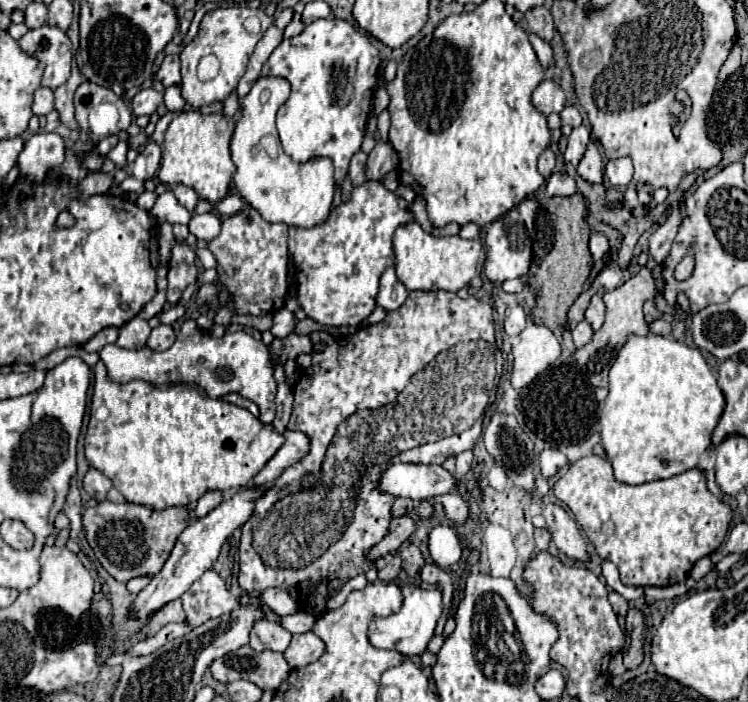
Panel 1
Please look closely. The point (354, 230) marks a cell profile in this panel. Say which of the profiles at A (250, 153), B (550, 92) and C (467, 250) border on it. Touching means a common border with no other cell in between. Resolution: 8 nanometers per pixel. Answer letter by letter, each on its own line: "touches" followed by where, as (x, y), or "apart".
A: touches (312, 225)
B: apart
C: touches (392, 240)

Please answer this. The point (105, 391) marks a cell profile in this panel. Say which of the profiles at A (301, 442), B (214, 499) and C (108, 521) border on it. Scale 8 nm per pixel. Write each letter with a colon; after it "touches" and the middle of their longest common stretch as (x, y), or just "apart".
A: touches (269, 458)
B: touches (203, 494)
C: touches (160, 509)

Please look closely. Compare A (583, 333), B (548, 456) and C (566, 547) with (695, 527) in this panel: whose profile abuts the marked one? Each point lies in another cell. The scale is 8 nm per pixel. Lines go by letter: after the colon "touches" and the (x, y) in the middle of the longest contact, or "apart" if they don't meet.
A: apart
B: touches (563, 470)
C: touches (575, 521)

